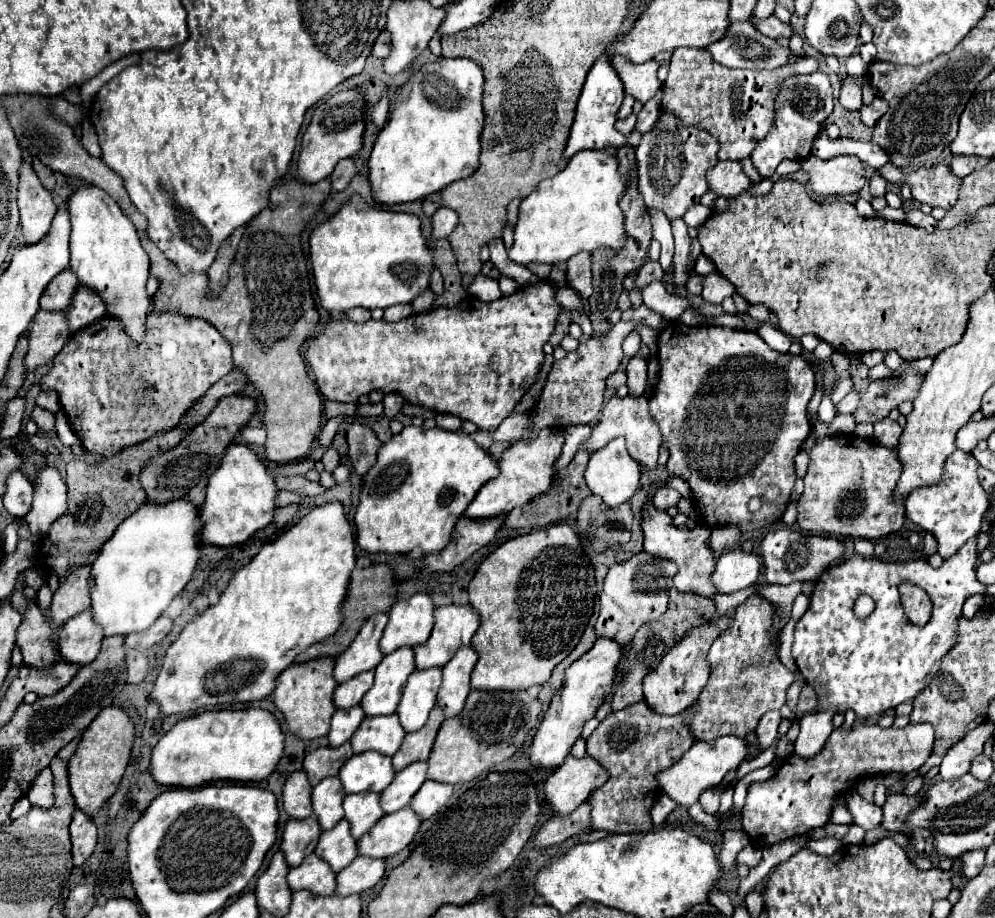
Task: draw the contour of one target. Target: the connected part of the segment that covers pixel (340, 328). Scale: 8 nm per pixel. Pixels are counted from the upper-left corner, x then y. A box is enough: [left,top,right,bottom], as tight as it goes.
[305,280,561,432]

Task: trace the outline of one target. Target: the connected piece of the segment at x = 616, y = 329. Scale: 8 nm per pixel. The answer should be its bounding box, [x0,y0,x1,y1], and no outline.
[531,304,661,438]

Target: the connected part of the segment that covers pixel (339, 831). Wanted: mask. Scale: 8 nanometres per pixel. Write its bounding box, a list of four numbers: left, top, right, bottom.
[315,820,357,872]

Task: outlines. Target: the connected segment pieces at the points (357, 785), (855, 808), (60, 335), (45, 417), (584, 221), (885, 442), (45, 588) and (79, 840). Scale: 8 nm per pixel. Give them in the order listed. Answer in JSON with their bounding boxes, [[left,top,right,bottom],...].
[[339,752,395,794],[847,792,883,830],[25,310,69,370],[31,408,55,432],[509,150,627,266],[873,418,903,448],[37,582,53,612],[71,810,97,866]]

